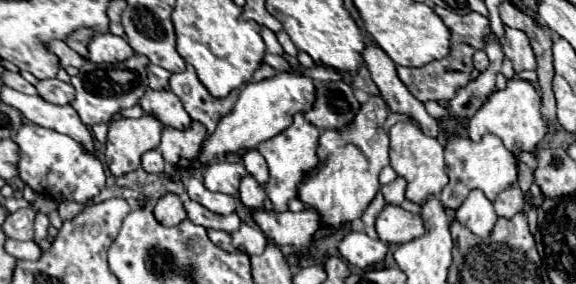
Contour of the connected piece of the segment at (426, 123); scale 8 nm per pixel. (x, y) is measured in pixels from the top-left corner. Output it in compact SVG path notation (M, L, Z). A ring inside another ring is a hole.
M367 42L367 48L363 52L363 60L365 60L365 64L371 72L371 78L377 84L383 100L389 104L389 110L413 118L427 136L437 138L439 136L439 122L433 116L429 116L423 102L417 100L405 88L405 84L401 84L393 60L375 42Z

